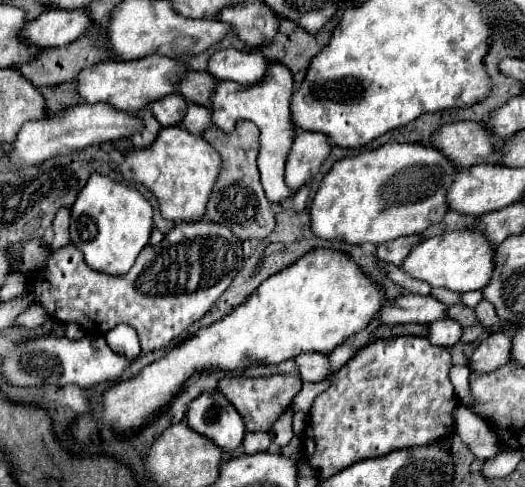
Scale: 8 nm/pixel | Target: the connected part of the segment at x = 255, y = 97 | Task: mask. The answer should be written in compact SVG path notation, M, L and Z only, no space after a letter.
M269 63L265 77L255 85L235 85L233 81L217 81L211 95L211 121L225 133L233 131L237 119L253 121L259 127L259 155L257 165L261 171L261 183L271 203L285 201L291 191L283 181L285 161L295 137L295 127L291 121L291 95L293 77L283 63Z

